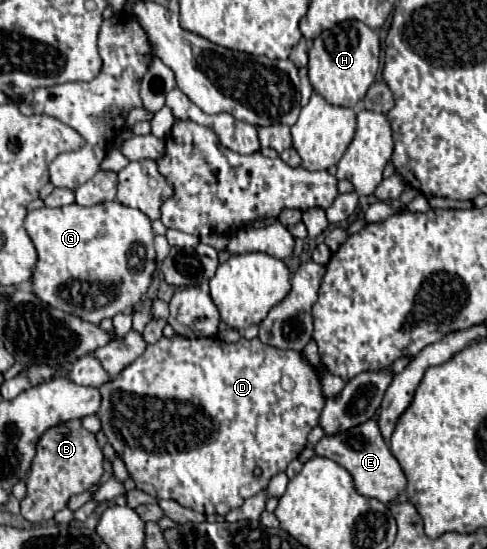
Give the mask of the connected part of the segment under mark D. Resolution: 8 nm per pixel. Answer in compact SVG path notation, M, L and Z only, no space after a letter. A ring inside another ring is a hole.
M175 335L173 339L161 339L155 345L149 345L147 351L139 357L141 361L145 361L145 369L137 363L125 367L117 379L111 379L109 385L101 385L101 409L99 409L99 419L103 423L103 433L107 435L109 443L113 445L113 449L117 451L119 457L123 457L125 467L131 475L131 479L135 481L137 489L157 497L157 499L173 499L183 507L189 507L197 513L207 513L207 503L209 503L209 515L217 513L217 515L227 515L231 509L237 509L243 505L243 501L247 497L251 497L253 493L259 493L261 489L267 487L269 479L273 475L277 475L279 471L285 471L285 467L305 449L307 445L307 435L311 433L311 429L319 423L319 413L321 413L321 405L325 405L325 397L321 391L321 383L317 377L317 371L307 363L307 359L303 357L303 353L293 353L293 351L281 351L275 349L271 345L261 343L259 339L239 339L237 343L223 343L217 337L205 337L205 339L187 339L181 335ZM255 467L261 467L261 475L257 477L253 473Z

